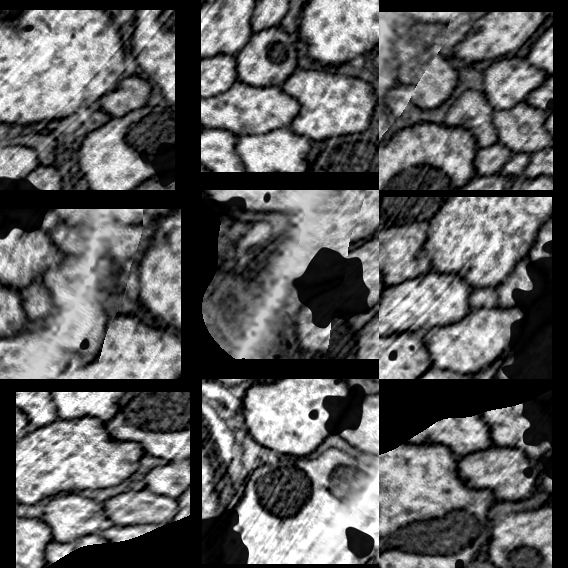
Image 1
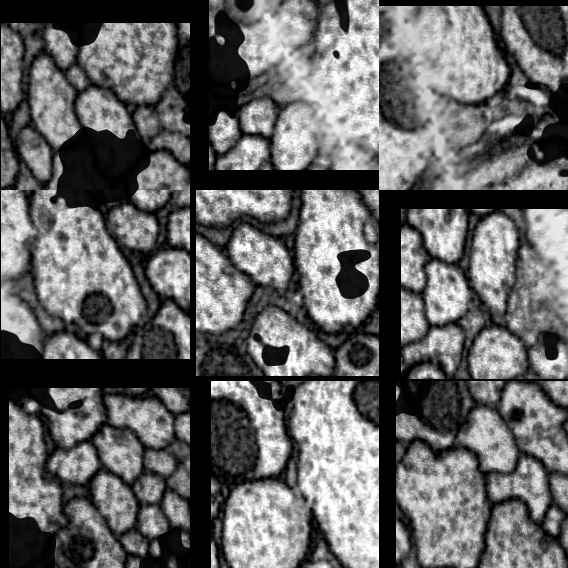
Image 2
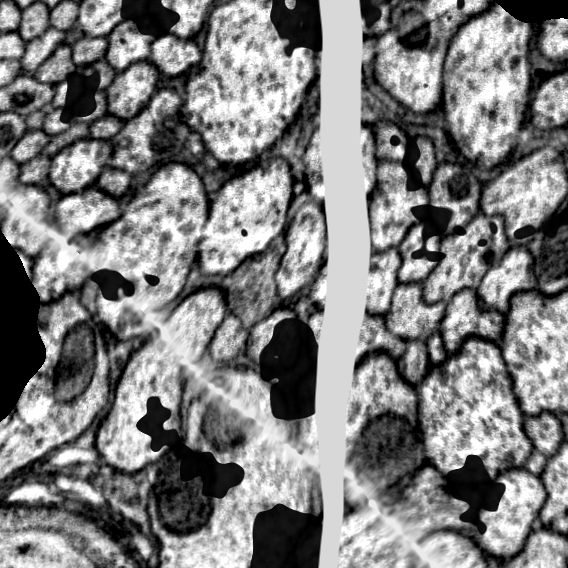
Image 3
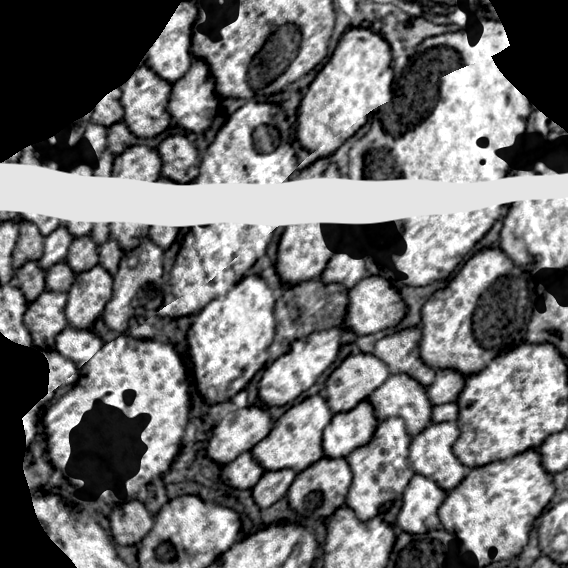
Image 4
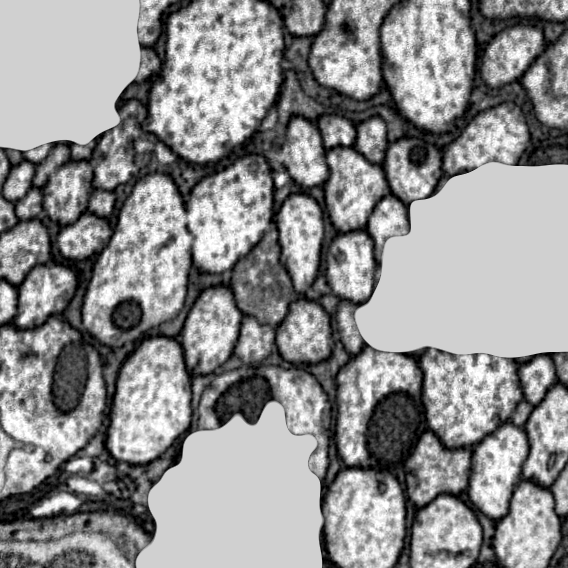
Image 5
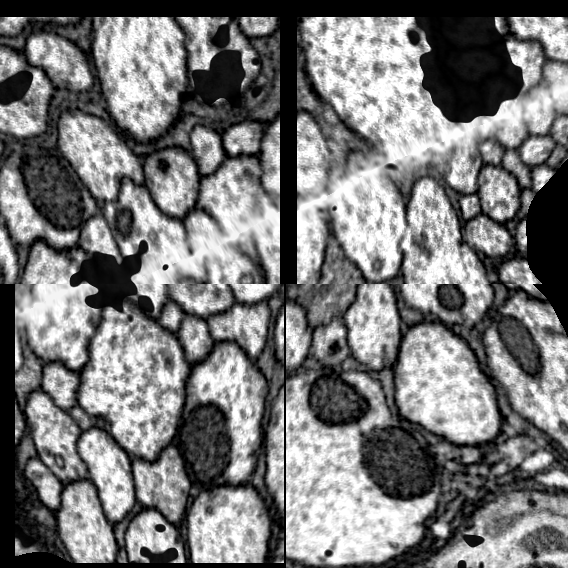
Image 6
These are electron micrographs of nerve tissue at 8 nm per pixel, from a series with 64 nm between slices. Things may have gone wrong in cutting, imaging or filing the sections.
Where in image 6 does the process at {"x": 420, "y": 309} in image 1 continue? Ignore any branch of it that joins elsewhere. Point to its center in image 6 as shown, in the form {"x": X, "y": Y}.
{"x": 109, "y": 469}

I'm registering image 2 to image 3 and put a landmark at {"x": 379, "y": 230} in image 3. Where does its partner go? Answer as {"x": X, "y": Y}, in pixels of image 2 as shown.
{"x": 453, "y": 237}

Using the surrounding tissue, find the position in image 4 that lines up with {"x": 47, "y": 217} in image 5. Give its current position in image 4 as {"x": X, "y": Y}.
{"x": 137, "y": 146}

